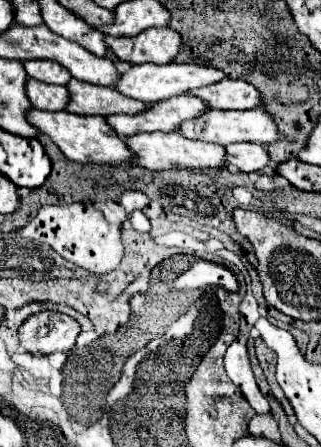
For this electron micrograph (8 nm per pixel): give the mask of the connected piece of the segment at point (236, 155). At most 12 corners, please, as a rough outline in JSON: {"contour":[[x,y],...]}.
{"contour":[[229,144],[227,164],[259,172],[269,164],[261,144]]}

